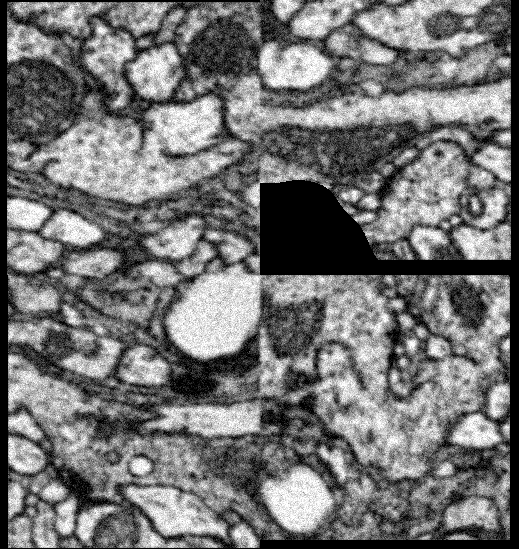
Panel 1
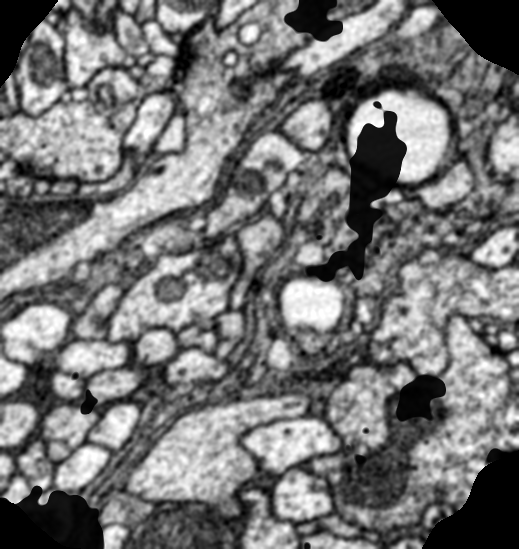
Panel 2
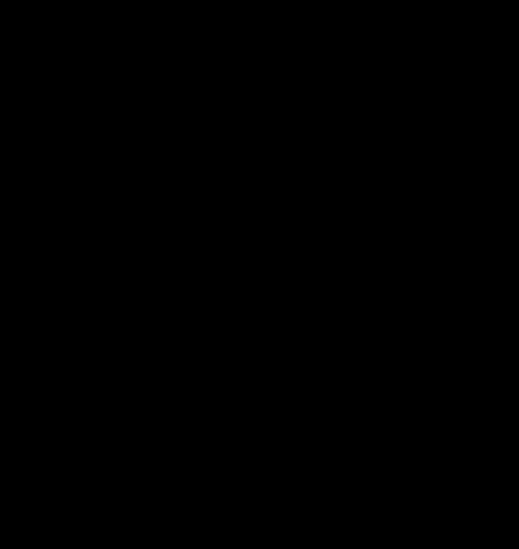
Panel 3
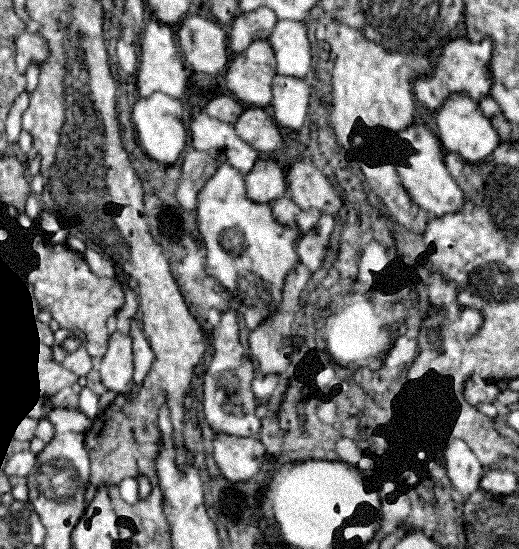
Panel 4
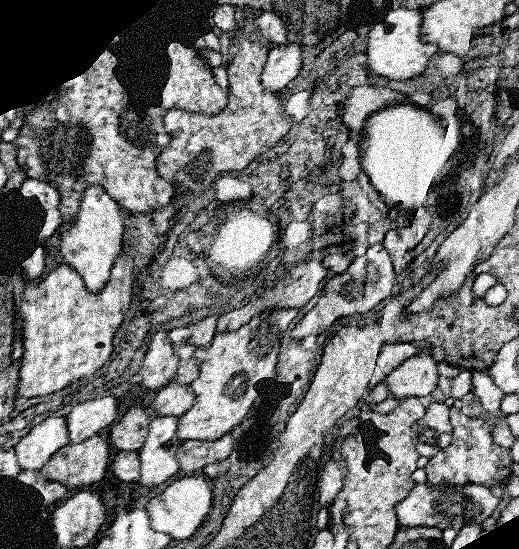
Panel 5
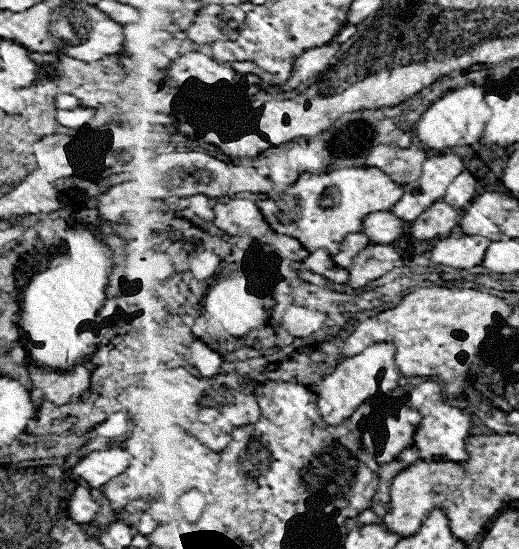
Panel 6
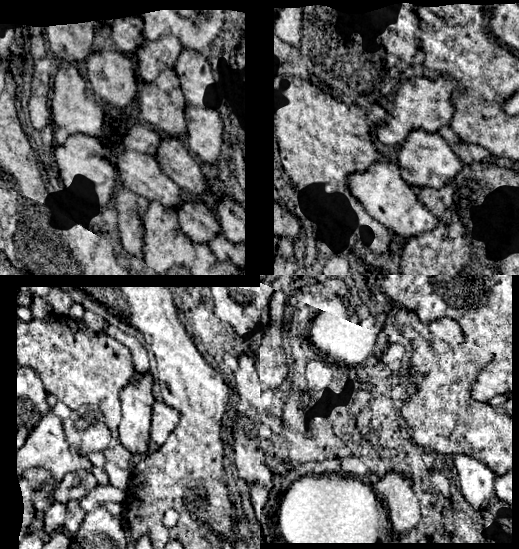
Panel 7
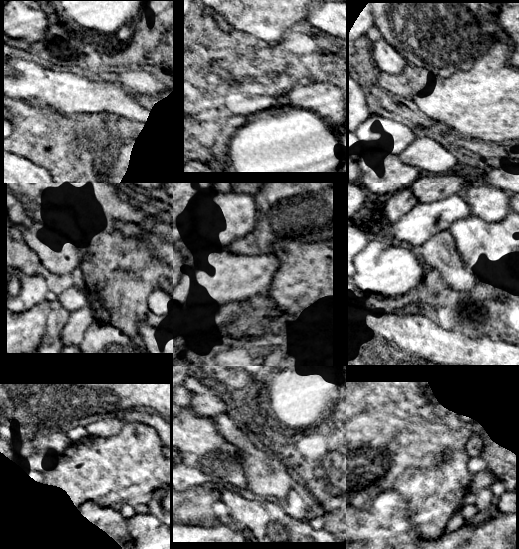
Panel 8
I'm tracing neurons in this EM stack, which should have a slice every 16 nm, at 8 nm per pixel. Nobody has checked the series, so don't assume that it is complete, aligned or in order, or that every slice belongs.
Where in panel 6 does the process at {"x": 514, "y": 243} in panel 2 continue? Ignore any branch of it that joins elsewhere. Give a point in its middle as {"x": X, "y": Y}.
{"x": 95, "y": 469}

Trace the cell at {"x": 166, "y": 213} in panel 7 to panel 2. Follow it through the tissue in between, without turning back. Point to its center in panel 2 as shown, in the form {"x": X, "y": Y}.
{"x": 181, "y": 291}

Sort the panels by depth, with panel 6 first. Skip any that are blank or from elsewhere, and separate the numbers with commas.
6, 5, 4, 8, 1, 2, 7

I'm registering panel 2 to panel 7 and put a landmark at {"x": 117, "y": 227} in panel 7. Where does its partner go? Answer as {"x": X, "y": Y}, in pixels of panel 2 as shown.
{"x": 92, "y": 299}

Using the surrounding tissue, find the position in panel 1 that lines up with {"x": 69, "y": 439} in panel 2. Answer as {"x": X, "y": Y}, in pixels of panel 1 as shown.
{"x": 25, "y": 241}

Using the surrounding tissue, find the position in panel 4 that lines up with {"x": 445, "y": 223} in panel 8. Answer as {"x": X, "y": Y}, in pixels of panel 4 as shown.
{"x": 224, "y": 159}

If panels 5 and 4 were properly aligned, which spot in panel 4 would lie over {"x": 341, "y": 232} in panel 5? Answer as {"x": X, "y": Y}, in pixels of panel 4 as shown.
{"x": 291, "y": 406}

